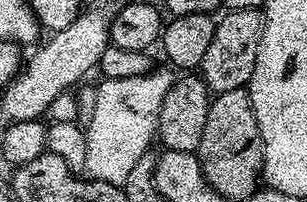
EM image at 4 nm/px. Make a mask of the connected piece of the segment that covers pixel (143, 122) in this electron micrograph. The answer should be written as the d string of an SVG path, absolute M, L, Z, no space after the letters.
M151 71L126 79L99 80L98 90L81 84L78 88L78 105L69 92L59 93L50 100L45 116L51 122L73 121L79 107L84 115L90 115L90 122L84 125L87 143L85 172L95 181L125 186L132 167L141 157L147 156L150 144L155 144L158 132L158 116L164 103L164 95L175 83L173 76Z

